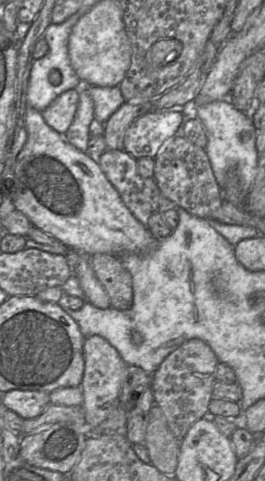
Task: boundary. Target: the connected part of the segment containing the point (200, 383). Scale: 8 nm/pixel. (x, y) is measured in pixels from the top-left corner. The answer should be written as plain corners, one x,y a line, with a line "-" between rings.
194,338
182,344
160,364
151,377
155,405
163,411
168,427
178,441
182,441
197,420
209,414
215,371
219,364
211,347

